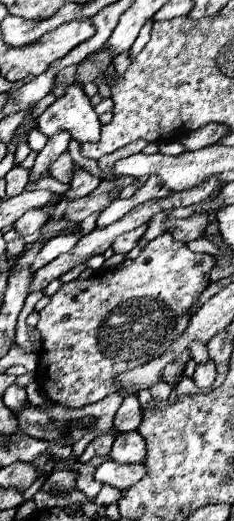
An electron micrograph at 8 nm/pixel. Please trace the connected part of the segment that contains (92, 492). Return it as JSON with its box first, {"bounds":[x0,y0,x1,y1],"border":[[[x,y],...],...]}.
{"bounds":[76,455,112,501],"border":[[[106,455],[106,457],[94,457],[92,461],[88,461],[88,463],[76,463],[76,471],[80,473],[80,477],[78,477],[78,481],[76,481],[76,489],[78,491],[82,491],[90,501],[98,495],[98,491],[102,489],[102,483],[98,483],[96,479],[94,479],[94,471],[96,471],[96,467],[102,463],[102,461],[106,461],[106,459],[112,459],[110,455]]]}

